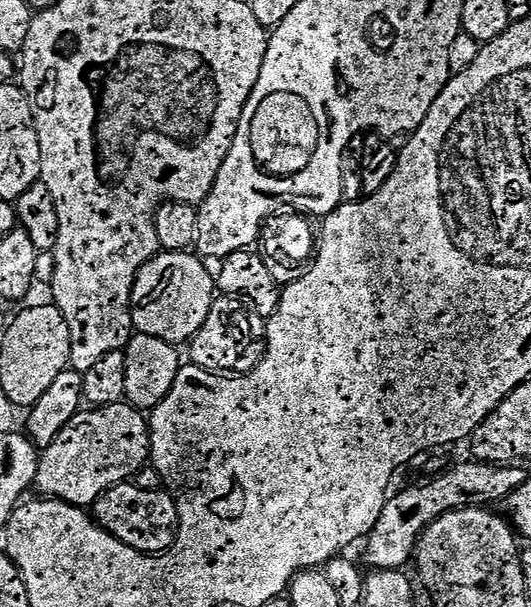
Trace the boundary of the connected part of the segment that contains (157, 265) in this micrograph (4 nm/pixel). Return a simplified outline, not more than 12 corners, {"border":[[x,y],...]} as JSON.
{"border":[[160,252],[131,285],[131,325],[190,343],[217,297],[191,252]]}

